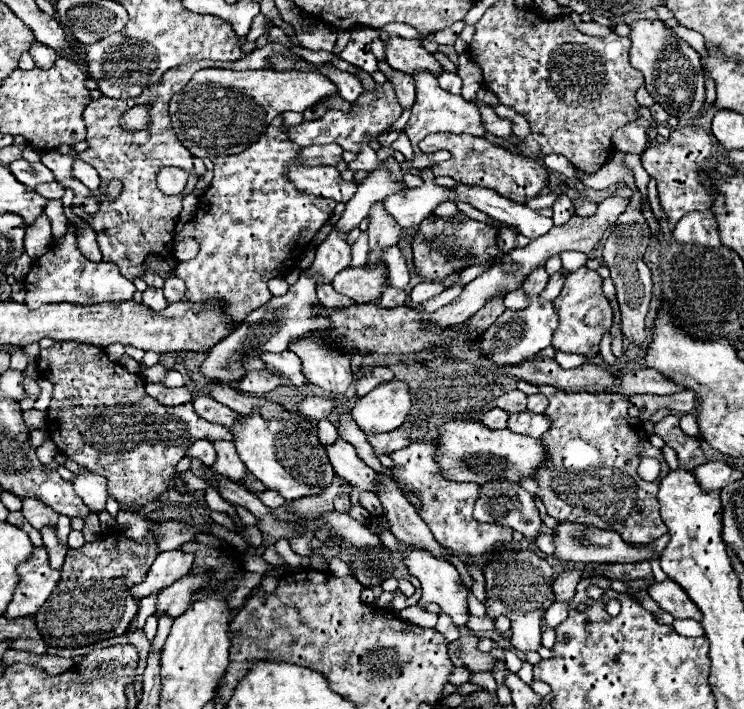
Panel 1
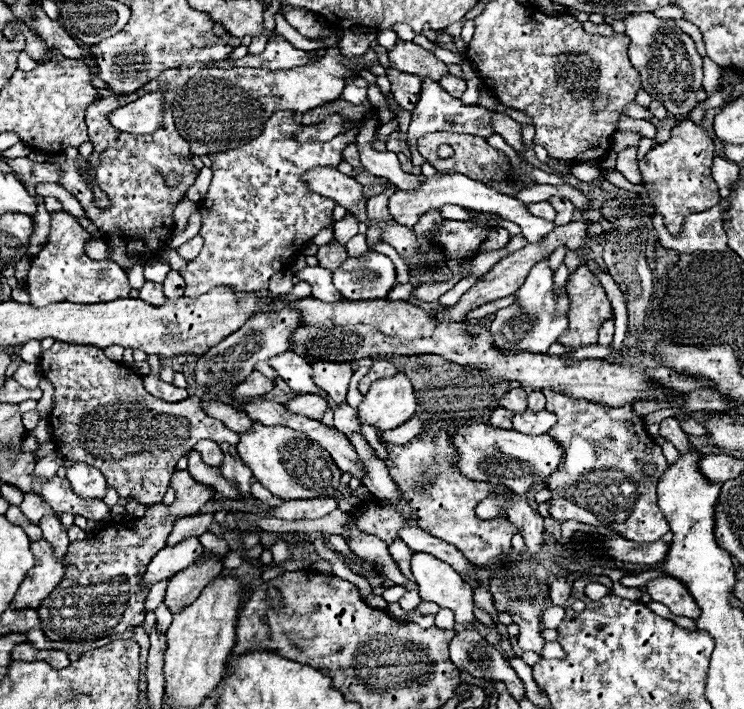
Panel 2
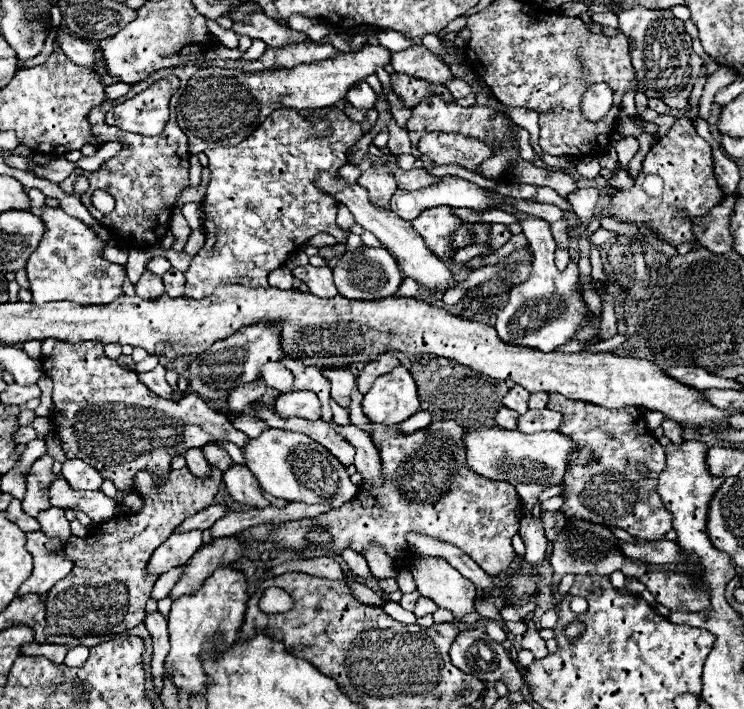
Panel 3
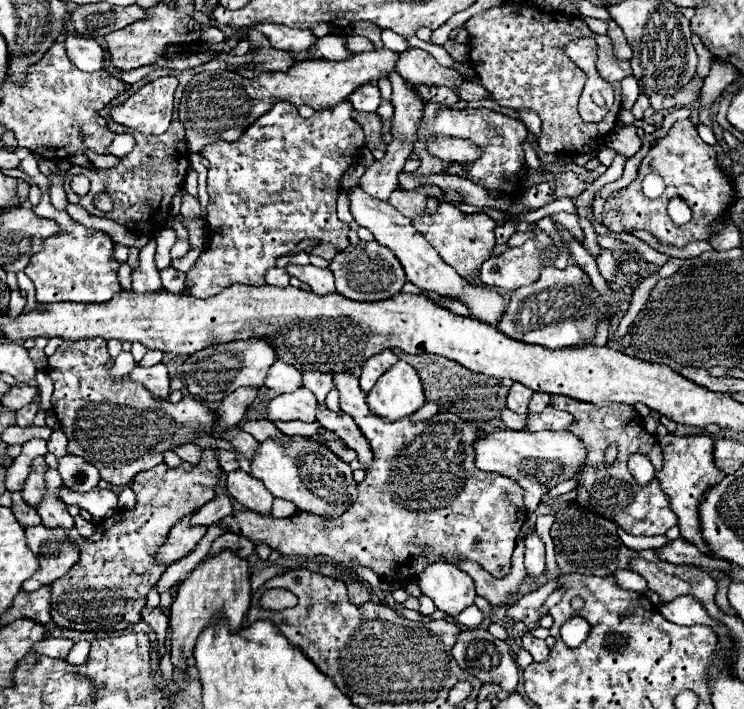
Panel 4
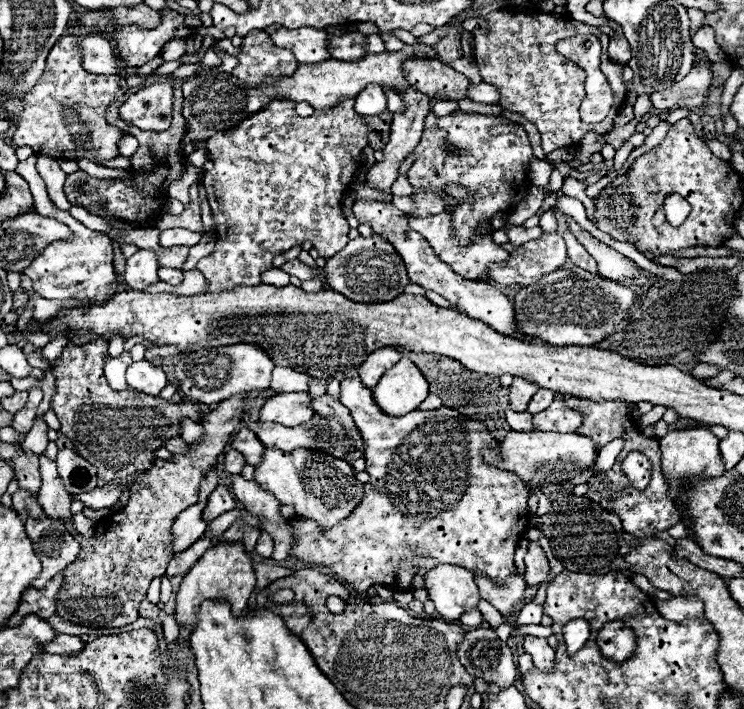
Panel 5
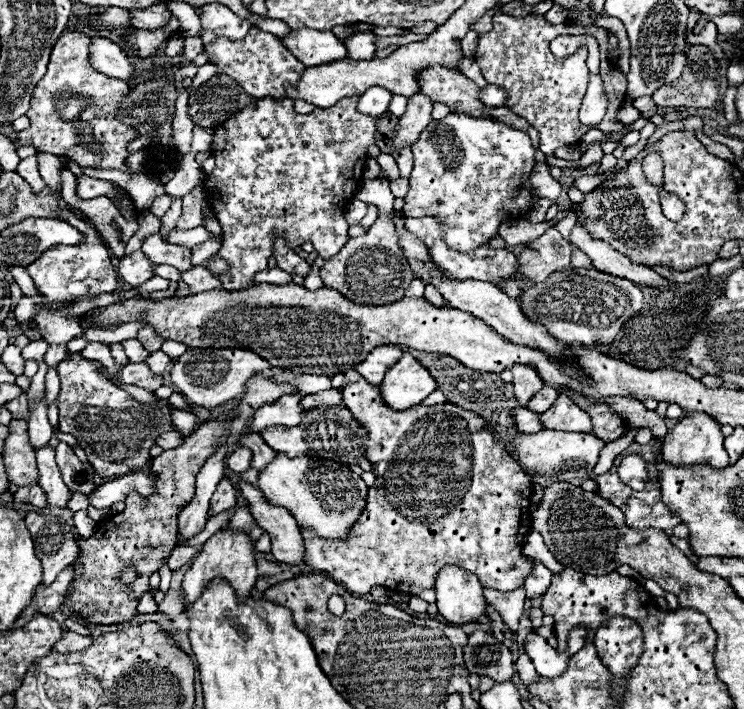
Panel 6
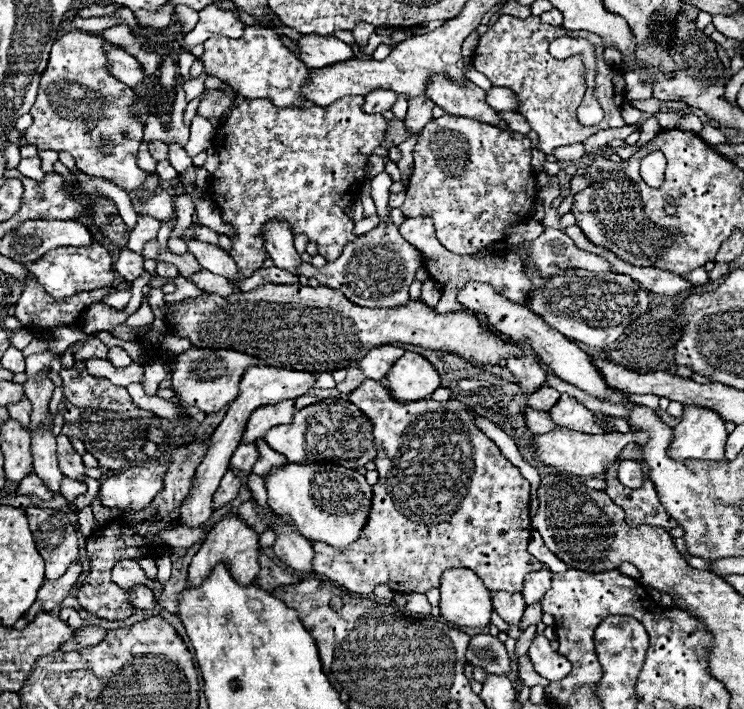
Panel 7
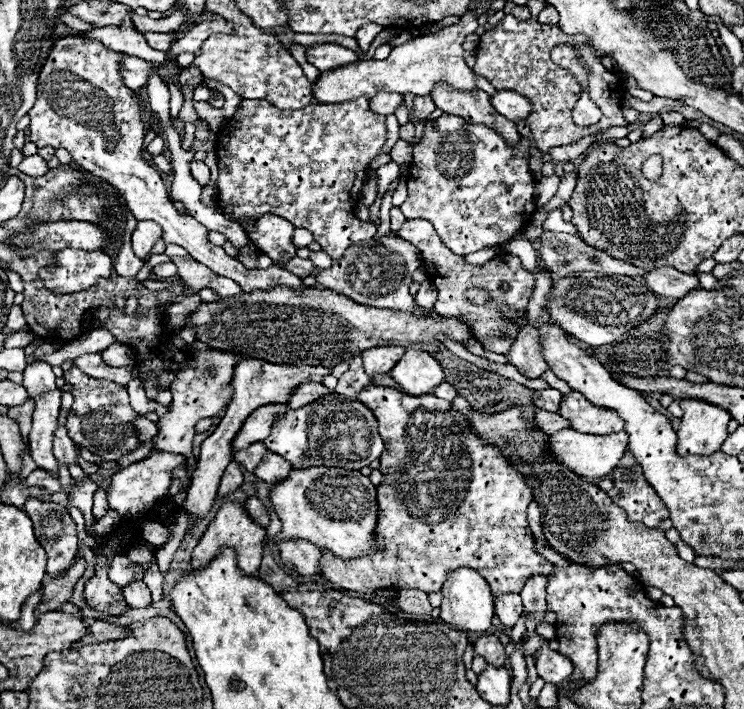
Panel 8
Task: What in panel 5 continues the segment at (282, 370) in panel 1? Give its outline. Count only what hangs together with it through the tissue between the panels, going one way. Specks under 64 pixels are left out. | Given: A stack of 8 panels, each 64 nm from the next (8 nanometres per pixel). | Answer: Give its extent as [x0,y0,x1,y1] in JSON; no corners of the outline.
[310,376,328,398]

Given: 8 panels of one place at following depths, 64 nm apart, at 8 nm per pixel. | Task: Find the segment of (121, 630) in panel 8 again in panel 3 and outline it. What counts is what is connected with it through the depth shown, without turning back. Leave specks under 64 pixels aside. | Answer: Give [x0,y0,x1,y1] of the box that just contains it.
[20,644,68,664]

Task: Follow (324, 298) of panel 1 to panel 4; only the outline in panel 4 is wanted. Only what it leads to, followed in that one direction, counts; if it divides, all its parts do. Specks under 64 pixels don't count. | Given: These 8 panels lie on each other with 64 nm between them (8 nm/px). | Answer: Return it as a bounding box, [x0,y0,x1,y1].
[286,264,336,296]

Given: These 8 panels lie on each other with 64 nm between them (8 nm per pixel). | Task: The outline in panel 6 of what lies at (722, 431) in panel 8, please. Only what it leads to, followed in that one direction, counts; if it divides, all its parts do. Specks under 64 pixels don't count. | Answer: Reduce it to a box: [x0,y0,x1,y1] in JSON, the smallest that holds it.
[662,414,728,470]

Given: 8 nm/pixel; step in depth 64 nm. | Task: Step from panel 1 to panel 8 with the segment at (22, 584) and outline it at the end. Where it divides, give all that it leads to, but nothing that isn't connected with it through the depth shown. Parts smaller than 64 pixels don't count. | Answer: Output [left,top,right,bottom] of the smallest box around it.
[24,498,78,578]

